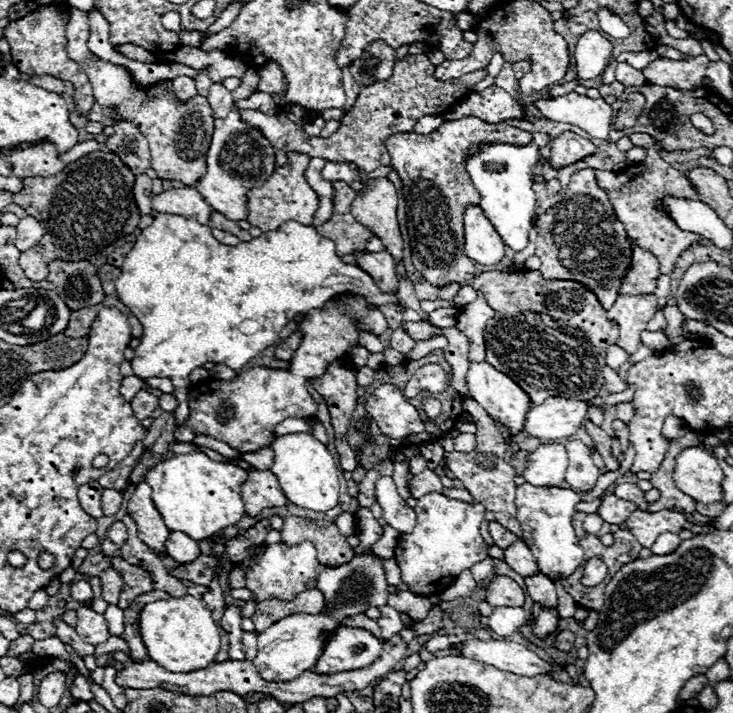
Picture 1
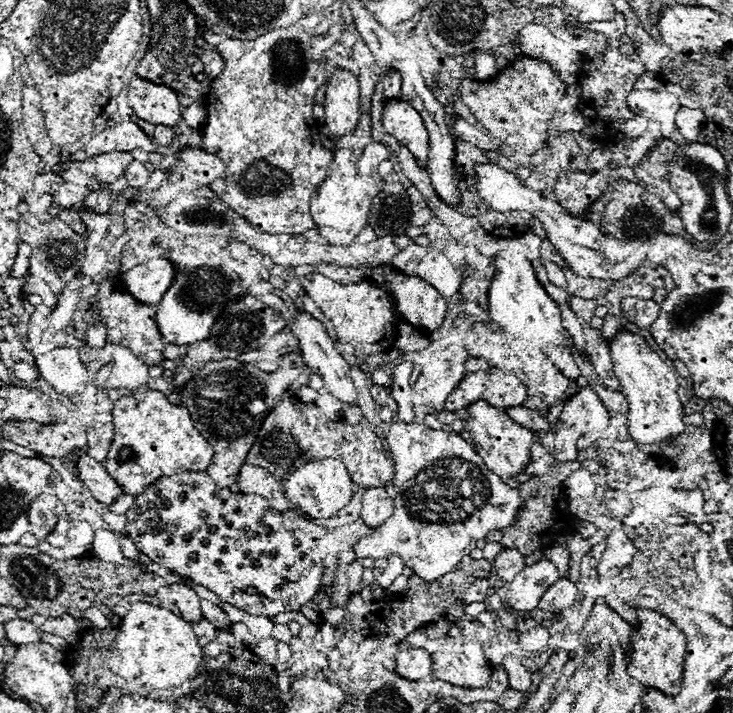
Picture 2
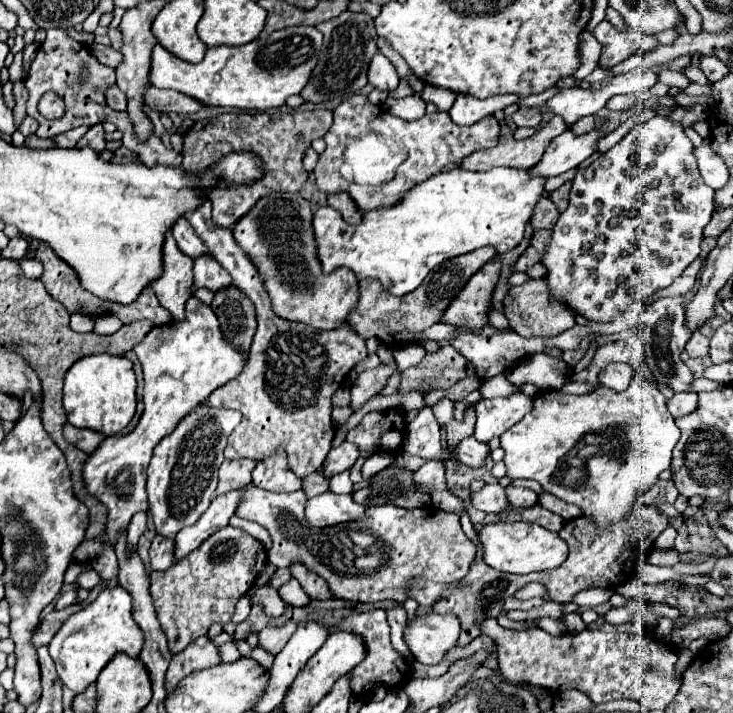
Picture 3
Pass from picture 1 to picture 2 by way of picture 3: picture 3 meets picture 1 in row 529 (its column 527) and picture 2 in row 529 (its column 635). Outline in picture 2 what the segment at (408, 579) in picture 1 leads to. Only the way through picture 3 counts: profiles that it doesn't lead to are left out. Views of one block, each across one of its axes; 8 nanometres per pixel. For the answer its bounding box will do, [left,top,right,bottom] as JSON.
[356,422,524,582]

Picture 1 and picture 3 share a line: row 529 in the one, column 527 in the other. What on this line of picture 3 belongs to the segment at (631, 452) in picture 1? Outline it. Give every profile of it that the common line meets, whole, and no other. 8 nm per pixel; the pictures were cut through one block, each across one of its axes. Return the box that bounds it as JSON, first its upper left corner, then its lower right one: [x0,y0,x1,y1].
[480,522,568,574]

